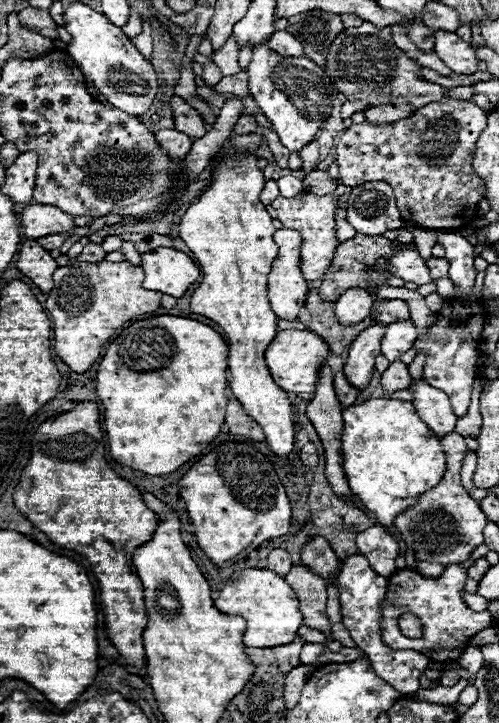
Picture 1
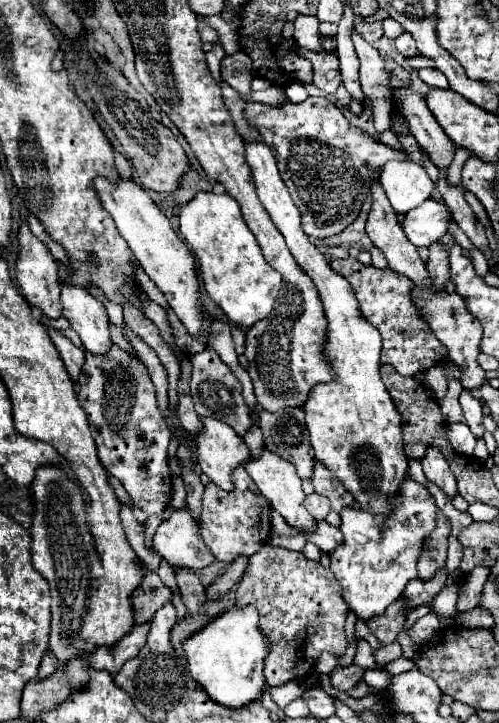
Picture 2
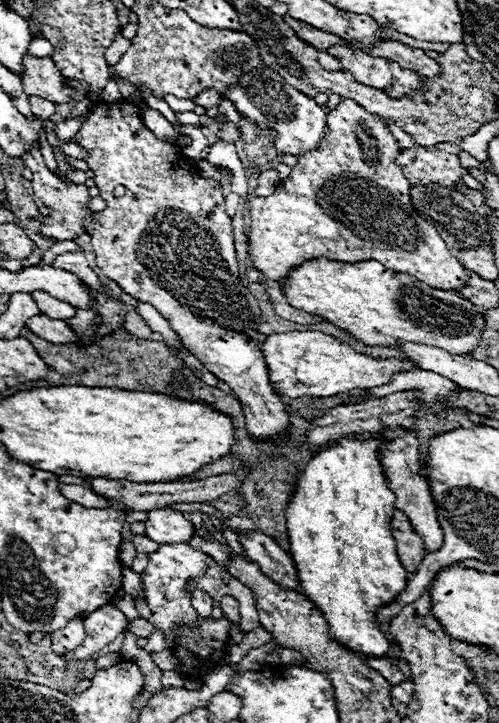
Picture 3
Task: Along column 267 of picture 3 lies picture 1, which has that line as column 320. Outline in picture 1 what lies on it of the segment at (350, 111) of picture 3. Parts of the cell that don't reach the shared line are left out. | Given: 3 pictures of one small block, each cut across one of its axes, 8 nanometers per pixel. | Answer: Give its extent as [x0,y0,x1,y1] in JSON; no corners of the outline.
[272,192,338,282]

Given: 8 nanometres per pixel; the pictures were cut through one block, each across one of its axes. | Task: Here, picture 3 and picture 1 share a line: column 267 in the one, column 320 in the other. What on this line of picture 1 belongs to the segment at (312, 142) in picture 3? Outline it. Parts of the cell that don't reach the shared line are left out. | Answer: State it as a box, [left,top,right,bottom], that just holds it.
[246,42,332,152]

